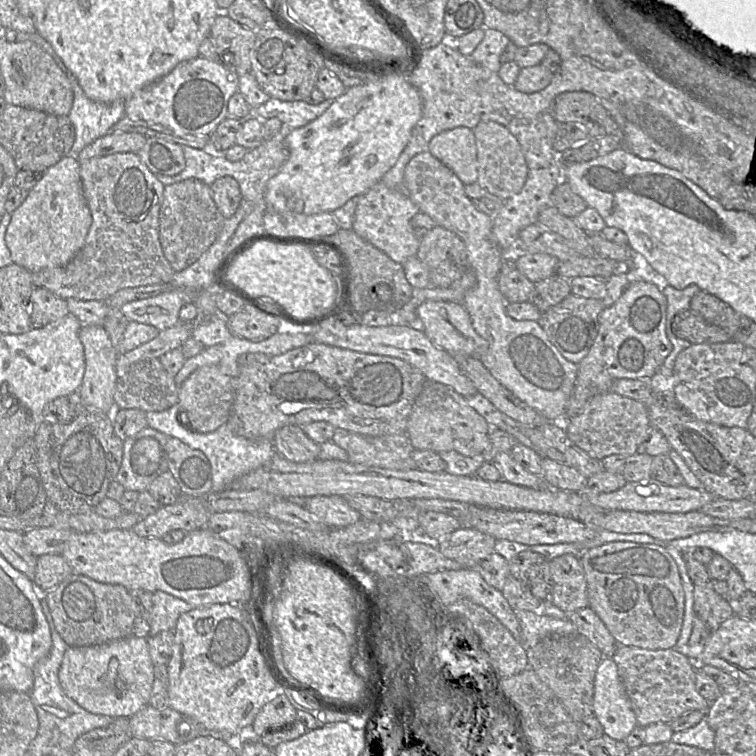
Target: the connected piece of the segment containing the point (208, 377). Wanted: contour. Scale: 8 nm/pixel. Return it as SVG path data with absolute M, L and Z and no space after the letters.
M213 365L195 370L180 386L177 404L186 415L187 426L198 433L215 431L227 423L234 401L232 378Z

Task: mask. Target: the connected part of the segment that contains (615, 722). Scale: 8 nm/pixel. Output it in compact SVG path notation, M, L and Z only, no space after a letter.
M604 657L594 679L594 714L604 733L612 739L625 741L638 725L631 701L618 675L615 661Z

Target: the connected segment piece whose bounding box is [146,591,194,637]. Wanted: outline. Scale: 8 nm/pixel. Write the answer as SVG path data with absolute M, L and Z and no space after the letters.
M155 591L152 594L152 610L146 619L149 624L149 637L155 636L161 632L174 631L180 615L193 609L193 605L163 591Z

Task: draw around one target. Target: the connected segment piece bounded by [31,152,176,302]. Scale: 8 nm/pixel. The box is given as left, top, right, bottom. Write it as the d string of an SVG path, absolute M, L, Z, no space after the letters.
M115 153L94 157L80 163L82 191L89 207L92 222L85 244L65 266L32 273L34 287L43 287L62 299L107 301L116 292L155 284L167 284L176 273L164 256L159 240L159 214L164 187L140 160L137 153Z

